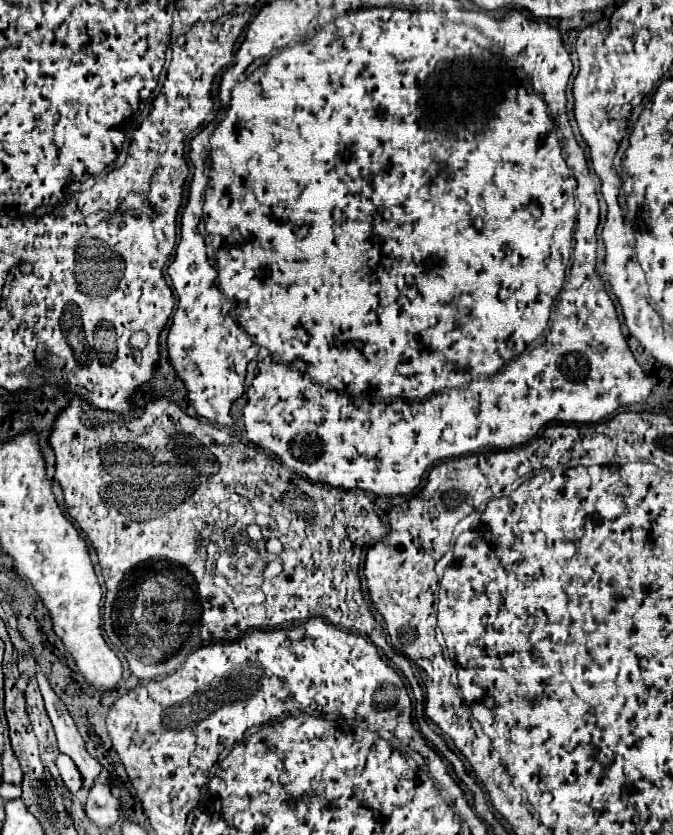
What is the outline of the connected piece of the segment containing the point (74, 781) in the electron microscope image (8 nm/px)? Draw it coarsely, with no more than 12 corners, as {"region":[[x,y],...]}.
{"region":[[60,755],[56,765],[64,785],[78,793],[82,775],[68,755]]}

